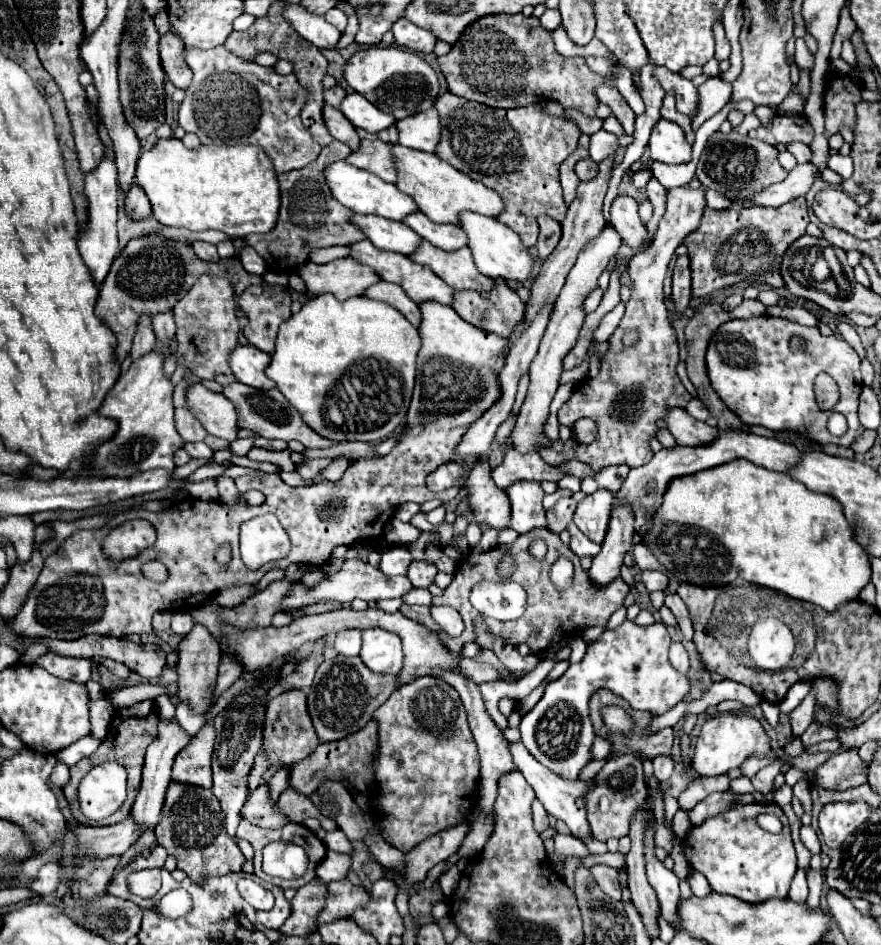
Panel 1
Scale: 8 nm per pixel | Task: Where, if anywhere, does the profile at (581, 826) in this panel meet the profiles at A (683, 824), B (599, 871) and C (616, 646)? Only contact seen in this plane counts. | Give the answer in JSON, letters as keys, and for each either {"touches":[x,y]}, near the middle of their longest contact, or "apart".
{"A":"apart","B":"apart","C":{"touches":[545,765]}}

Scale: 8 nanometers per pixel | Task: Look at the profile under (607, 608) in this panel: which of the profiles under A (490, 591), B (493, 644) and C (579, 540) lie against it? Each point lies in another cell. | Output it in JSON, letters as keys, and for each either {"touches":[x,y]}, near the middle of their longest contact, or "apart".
{"A":{"touches":[524,605]},"B":{"touches":[501,639]},"C":{"touches":[574,552]}}

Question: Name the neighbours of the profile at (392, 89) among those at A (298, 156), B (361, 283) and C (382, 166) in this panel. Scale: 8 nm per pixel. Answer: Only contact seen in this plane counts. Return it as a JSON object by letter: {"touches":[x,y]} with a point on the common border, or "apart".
{"A":"apart","B":"apart","C":"apart"}

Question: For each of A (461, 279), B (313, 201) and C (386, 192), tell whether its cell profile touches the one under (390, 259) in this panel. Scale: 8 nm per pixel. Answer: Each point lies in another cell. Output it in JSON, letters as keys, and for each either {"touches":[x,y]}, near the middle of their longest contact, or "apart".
{"A":{"touches":[431,271]},"B":{"touches":[355,241]},"C":"apart"}

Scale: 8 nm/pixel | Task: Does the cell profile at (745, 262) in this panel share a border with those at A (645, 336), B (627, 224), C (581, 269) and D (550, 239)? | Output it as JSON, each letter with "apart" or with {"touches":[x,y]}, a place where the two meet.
{"A":{"touches":[696,225]},"B":"apart","C":"apart","D":"apart"}

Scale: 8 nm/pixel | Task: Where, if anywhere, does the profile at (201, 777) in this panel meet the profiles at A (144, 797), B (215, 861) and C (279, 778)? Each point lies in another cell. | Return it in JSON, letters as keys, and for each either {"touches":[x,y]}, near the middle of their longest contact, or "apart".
{"A":{"touches":[176,755]},"B":{"touches":[191,783]},"C":"apart"}

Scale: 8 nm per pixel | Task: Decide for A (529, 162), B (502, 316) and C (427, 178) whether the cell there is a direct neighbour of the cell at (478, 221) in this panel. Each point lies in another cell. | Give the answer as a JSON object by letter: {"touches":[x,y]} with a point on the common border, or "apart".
{"A":{"touches":[513,231]},"B":{"touches":[503,279]},"C":{"touches":[473,211]}}

